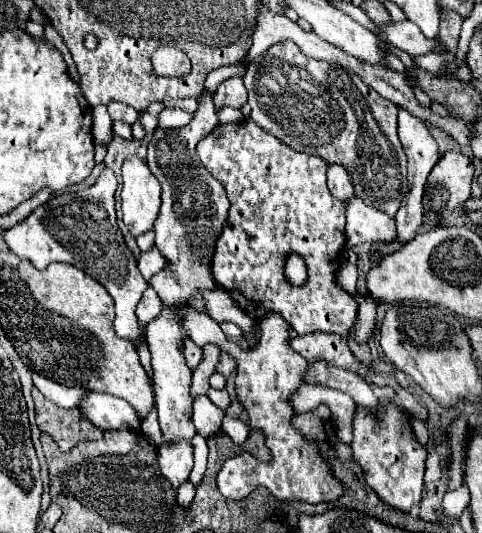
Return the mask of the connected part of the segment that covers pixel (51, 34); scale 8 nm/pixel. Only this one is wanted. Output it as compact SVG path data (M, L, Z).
M50 24L44 25L44 38L45 40L49 40L61 54L63 54L63 57L65 59L65 62L67 63L67 66L69 67L69 74L71 74L71 78L79 84L81 82L81 76L79 76L79 72L77 72L77 66L75 66L75 62L73 62L73 58L67 49L67 46L65 46L65 42L61 40L61 36L57 34L57 30L55 28L51 28Z

